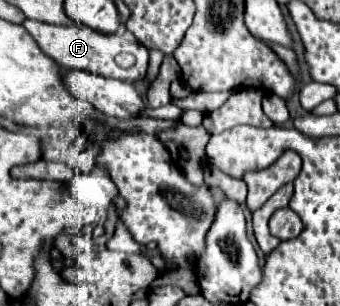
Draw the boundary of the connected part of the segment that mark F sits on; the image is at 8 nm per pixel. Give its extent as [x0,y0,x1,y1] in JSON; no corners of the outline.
[24,19,148,83]

